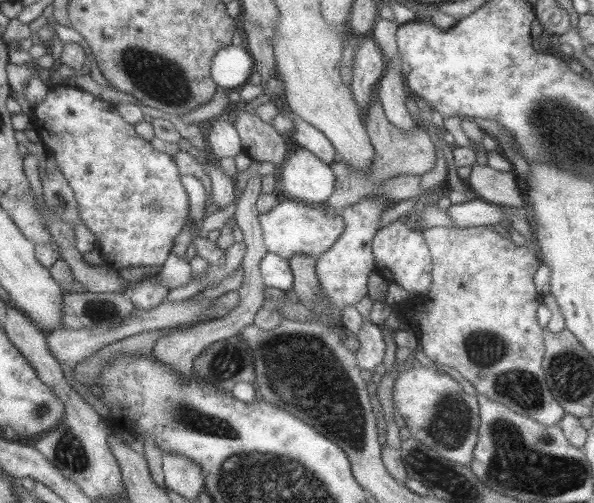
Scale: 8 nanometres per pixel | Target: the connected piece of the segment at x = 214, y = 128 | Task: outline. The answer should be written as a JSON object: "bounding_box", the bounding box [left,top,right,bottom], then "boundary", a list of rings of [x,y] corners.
{"bounding_box":[207,114,244,161],"boundary":[[[222,114],[211,120],[210,124],[207,146],[209,146],[209,152],[212,152],[214,158],[220,161],[221,158],[235,157],[238,153],[244,152],[241,138],[229,117]]]}

